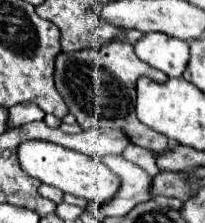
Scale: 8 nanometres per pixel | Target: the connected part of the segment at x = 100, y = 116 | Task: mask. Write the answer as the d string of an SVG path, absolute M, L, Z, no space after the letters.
M111 41L107 45L103 45L101 49L79 49L73 53L59 53L55 57L55 87L61 93L63 101L69 107L69 113L73 113L77 117L77 123L83 129L89 127L113 127L113 129L123 129L131 143L151 149L151 151L163 151L169 145L169 139L161 133L151 131L151 127L143 125L137 115L135 115L135 81L139 75L147 75L153 81L165 81L167 75L159 69L151 69L151 65L147 65L145 61L139 61L139 57L133 51L133 45L125 43L125 41Z

